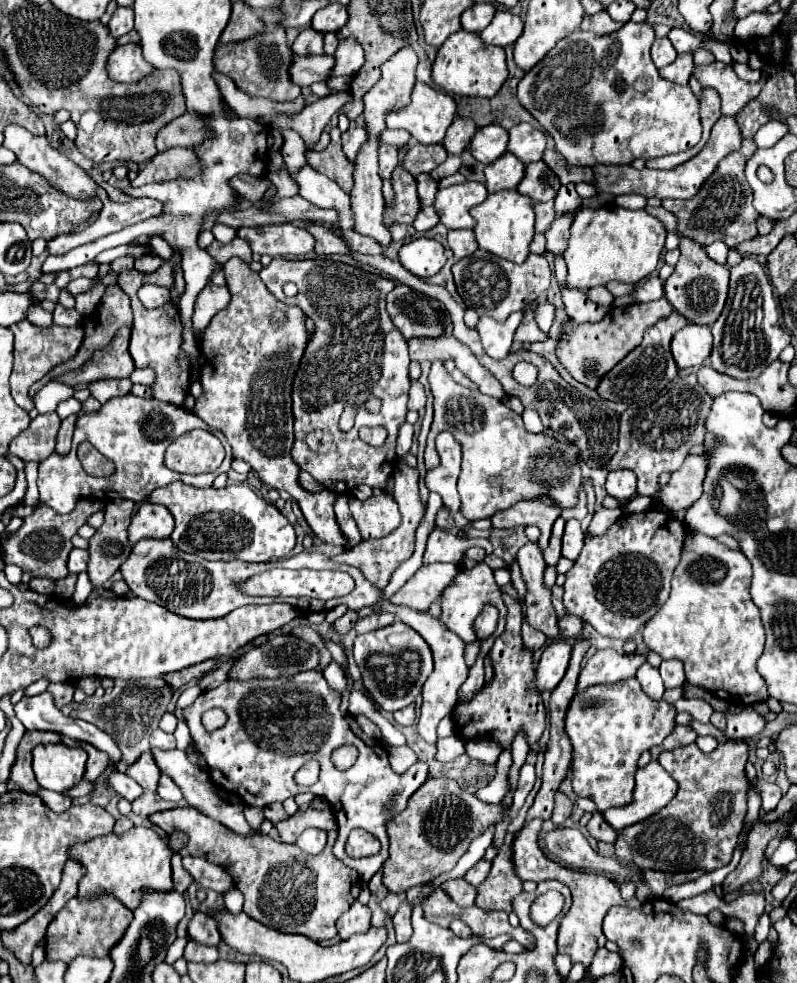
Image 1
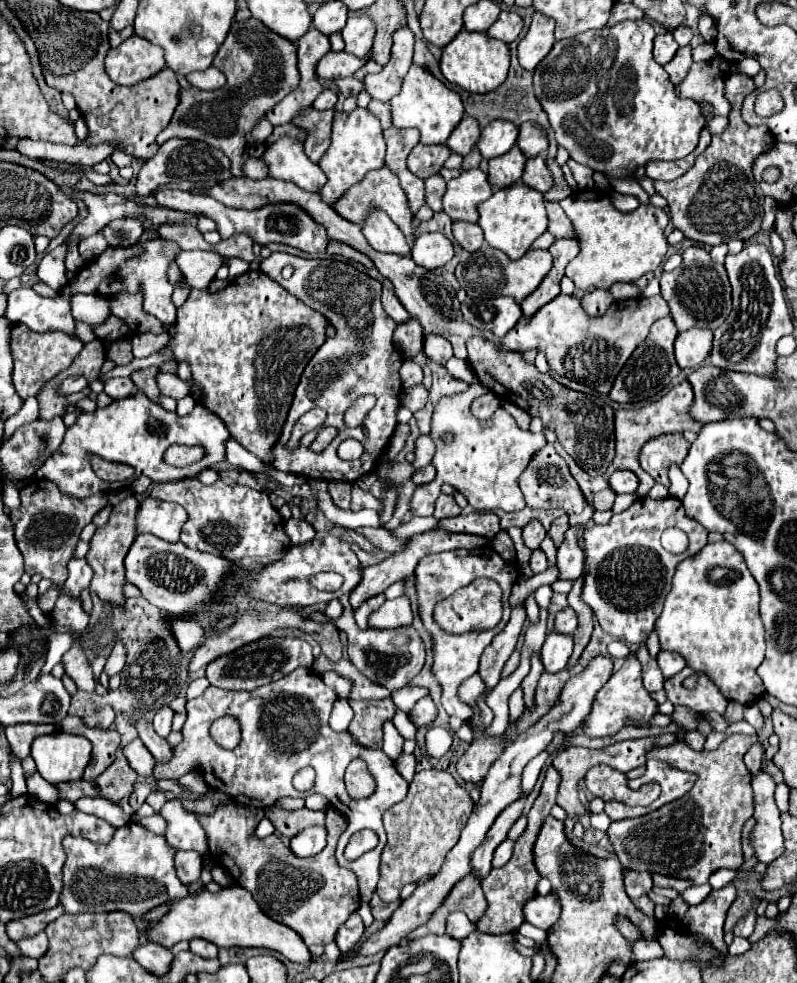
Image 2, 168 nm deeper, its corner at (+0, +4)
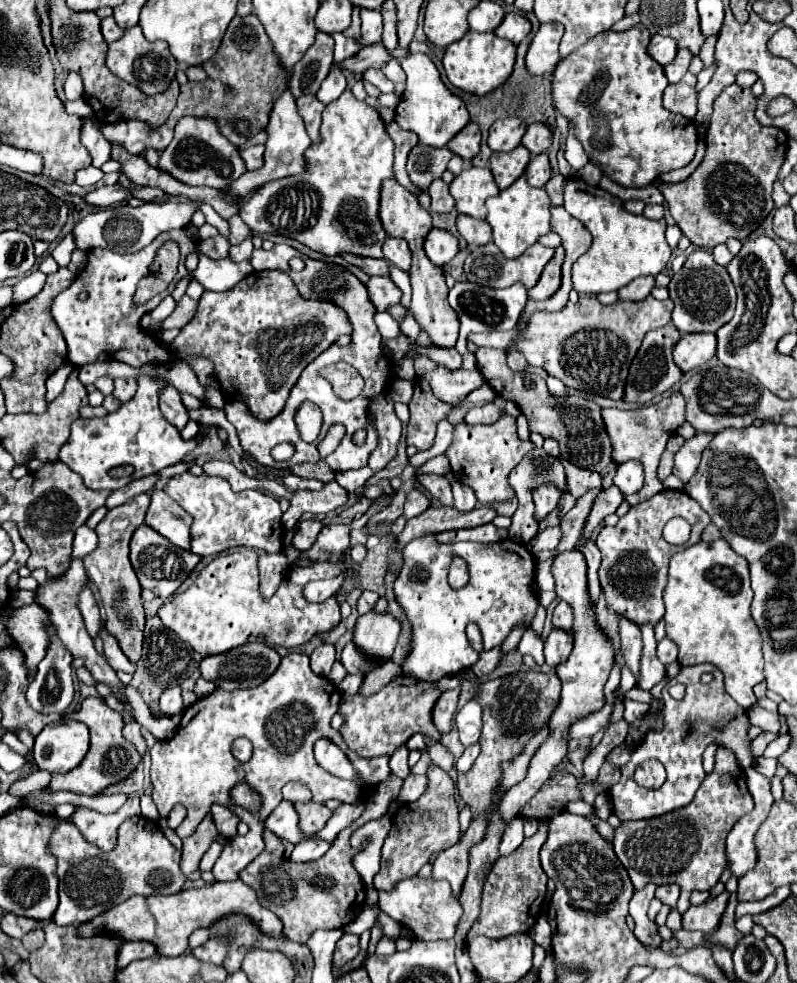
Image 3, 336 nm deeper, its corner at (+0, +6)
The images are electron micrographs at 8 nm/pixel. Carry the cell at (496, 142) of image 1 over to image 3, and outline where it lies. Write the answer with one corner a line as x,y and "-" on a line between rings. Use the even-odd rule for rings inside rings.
499,119
491,125
491,131
489,131
489,147
493,151
513,151
523,135
525,135
525,129
527,129
527,123
523,123
521,119

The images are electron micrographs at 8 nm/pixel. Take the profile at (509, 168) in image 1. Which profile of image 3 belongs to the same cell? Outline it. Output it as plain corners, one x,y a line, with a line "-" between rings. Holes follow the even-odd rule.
523,145
515,147
515,151
511,153
493,153
491,171
497,185
501,189
507,189
511,183
515,183
525,173
529,159
531,159
531,153

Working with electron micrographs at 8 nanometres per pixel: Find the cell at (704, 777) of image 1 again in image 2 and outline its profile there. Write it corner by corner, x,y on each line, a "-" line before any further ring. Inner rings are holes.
731,735
715,751
693,751
685,741
649,751
649,759
667,761
675,769
689,767
687,773
695,773
697,781
681,799
639,819
623,819
609,825
607,835
623,869
691,879
695,885
707,883
709,875
721,867
739,869
743,865
741,829
753,815
751,773
743,757
755,743
759,743
757,735

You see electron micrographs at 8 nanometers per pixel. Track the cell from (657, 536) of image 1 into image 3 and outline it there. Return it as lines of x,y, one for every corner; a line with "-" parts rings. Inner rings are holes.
663,489
657,495
653,495
649,501
633,505
629,513
621,517
615,527
603,527
595,543
603,555
599,577
609,609
615,615
627,615
627,619
635,619
635,623
639,625
643,623
657,625
657,621
663,619
665,615
663,589
667,585
667,569
671,555
675,551
695,545
701,539
701,531
709,523
711,523
709,515
685,491
-
673,517
683,517
693,527
691,537
685,545
669,545
661,535
665,523
-
621,563
623,563
623,575
621,575

